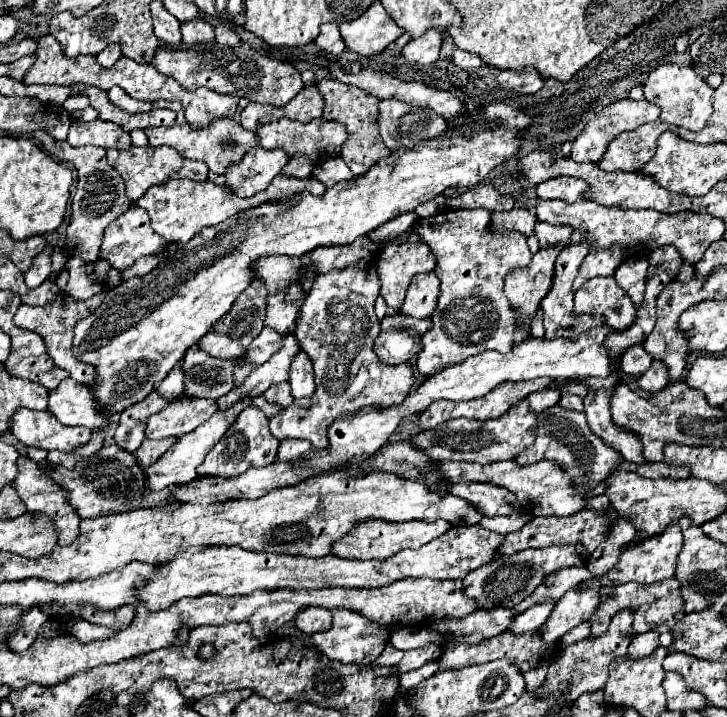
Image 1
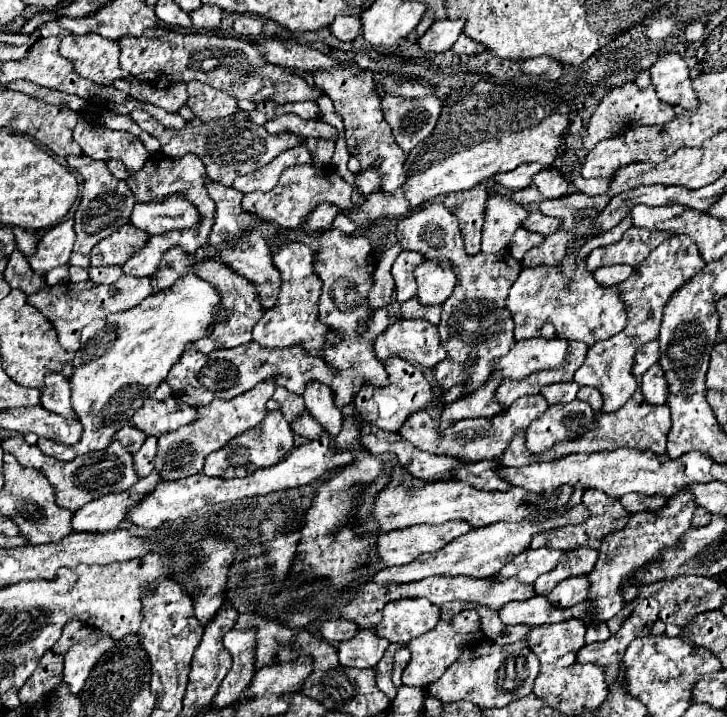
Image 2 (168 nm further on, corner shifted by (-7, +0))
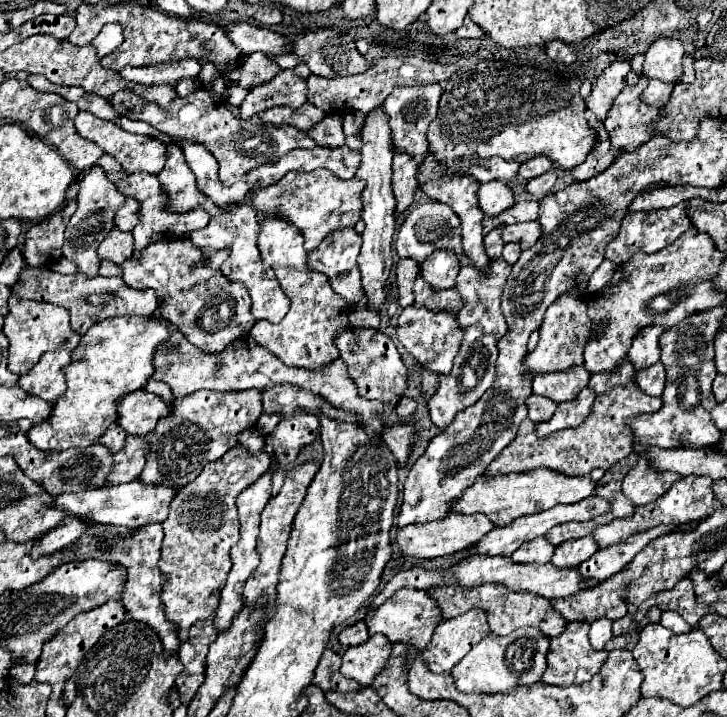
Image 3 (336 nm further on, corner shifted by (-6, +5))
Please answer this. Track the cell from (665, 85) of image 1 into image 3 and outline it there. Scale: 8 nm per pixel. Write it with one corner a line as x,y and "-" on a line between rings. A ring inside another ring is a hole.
676,38
656,40
644,54
644,70
648,78
658,78
662,82
676,82
682,76
682,56
684,46

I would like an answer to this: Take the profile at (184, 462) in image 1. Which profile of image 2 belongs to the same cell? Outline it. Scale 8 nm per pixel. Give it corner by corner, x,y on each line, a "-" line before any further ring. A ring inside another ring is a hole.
153,471
149,477
139,479
133,487
121,493
111,493
103,495
101,499
93,499
91,503
75,511
71,519
71,531
105,533
117,529
119,523
125,519
125,507
129,507
129,503
137,503
137,499
141,499
141,495
145,495
145,491
151,491
157,483
159,479
157,473

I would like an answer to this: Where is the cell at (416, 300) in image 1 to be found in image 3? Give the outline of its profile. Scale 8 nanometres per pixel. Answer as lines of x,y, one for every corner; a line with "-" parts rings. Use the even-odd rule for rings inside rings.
434,250
422,264
420,264
420,276
434,288
434,290
446,290
456,284
460,264
452,250

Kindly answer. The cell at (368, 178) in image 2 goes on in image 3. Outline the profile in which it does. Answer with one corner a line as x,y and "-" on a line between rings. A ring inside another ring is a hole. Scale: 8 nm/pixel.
378,106
366,116
364,128
362,128
362,162
356,170
356,178
366,182
366,188
362,192
362,220
366,224
366,230
362,232
362,252
358,256
358,266
362,272
362,286
368,296
368,304
372,308
380,308
382,302
386,300
386,286
388,286
388,276
390,268
394,264
392,260
392,236
396,230
396,200
390,188
390,178
392,178
392,138
390,138
390,126
388,126
388,116
382,112

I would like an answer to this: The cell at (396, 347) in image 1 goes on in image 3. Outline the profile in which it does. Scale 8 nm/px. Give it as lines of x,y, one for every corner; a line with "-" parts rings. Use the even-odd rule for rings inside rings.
408,306
402,310
396,326
396,336
400,344
426,368
432,372
448,374
452,370
452,360
462,342
462,330
456,324
452,312
432,312
418,306

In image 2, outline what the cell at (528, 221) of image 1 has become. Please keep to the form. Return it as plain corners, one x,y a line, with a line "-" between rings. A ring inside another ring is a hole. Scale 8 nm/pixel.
493,195
485,205
483,223
483,253
499,253
509,247
513,233
519,229
521,219
525,219
527,209
515,203
509,195

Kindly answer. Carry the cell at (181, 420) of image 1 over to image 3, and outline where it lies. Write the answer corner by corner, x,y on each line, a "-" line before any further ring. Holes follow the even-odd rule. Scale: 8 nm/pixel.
136,390
120,400
118,414
120,428
124,428
128,434
146,436
156,428
160,418
168,418
168,414
172,414
172,408
158,394

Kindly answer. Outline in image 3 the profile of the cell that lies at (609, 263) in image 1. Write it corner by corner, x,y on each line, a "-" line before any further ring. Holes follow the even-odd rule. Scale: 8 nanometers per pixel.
680,202
678,206
666,208
666,210
628,214
624,218
624,222
622,222
620,232
616,234
616,238
612,238
612,242
608,242
608,246
604,250
604,258
610,260
610,262
614,262
614,264
624,264
636,252
648,252
648,254
650,252
658,252
658,250
666,248
668,244
672,244
690,226
692,226
692,222
686,216
686,202

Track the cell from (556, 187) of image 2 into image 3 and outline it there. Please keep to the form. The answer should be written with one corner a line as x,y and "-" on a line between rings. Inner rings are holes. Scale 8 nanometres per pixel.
536,156
536,158
530,158
528,162
524,162
524,164
520,166
520,172
518,172
518,174
520,174
520,178
524,178
524,180
532,180
532,178
536,178
536,176
548,172
548,170
554,170
554,162
552,162
550,158

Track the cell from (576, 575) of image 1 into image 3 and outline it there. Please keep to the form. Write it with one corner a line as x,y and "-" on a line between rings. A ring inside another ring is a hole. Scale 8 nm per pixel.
592,536
568,540
560,546
556,546
556,552
552,556
552,566
556,568
576,568
580,562
588,560
598,550

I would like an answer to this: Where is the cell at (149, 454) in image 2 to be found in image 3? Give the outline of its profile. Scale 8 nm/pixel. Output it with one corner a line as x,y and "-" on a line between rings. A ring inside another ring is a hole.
128,436
126,446
116,454
116,462
108,476
108,484
122,484
136,480
144,470
146,456
148,456
148,442
144,442
144,438

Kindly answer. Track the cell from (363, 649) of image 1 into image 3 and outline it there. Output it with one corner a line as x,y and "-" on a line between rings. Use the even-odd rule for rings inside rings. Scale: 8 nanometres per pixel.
374,634
368,638
368,642
360,646
350,646
346,650
346,654
342,656
340,672
362,686
370,686
378,672
384,668
390,650
392,644
388,642
388,638
384,638
384,634

